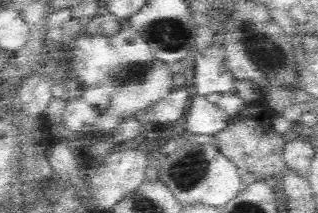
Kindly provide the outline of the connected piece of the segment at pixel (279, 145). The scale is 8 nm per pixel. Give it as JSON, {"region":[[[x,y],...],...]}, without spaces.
{"region":[[[261,96],[261,100],[251,102],[251,104],[253,104],[253,108],[239,112],[235,118],[229,120],[229,126],[225,126],[217,134],[217,140],[219,140],[217,148],[239,168],[241,178],[249,174],[249,176],[257,176],[257,182],[263,182],[263,178],[281,180],[289,172],[289,166],[283,158],[287,140],[283,134],[275,132],[275,128],[273,128],[273,118],[279,114],[275,114],[275,110],[271,110],[271,108],[265,108],[263,96]]]}

